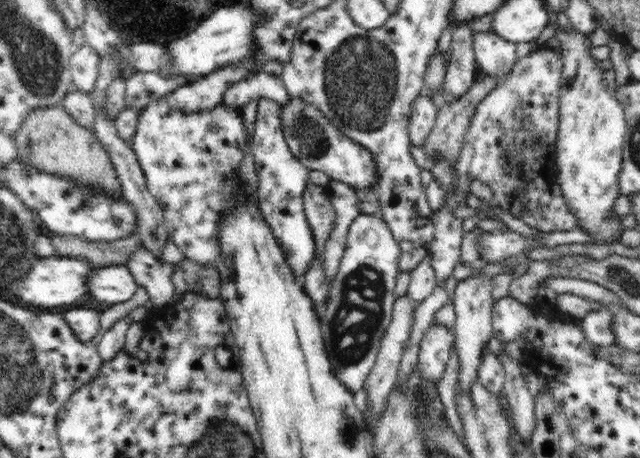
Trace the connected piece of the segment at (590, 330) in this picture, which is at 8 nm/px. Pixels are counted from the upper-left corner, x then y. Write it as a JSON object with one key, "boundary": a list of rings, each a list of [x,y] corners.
{"boundary":[[[599,308],[579,319],[579,326],[589,342],[596,346],[607,347],[613,346],[615,341],[611,321],[613,321],[613,308]]]}

